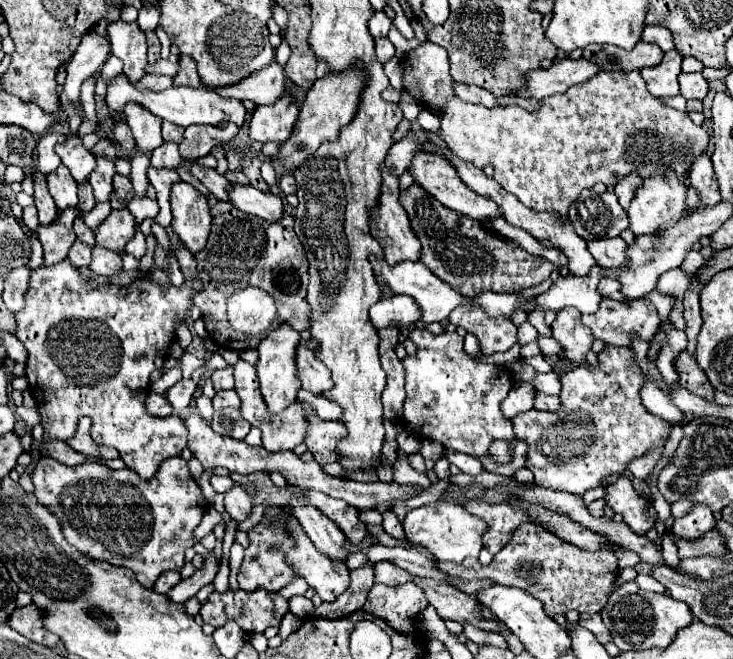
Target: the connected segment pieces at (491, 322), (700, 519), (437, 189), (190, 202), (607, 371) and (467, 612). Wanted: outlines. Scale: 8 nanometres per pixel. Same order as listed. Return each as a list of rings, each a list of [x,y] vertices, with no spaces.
[[[461,304],[451,312],[451,322],[463,326],[479,340],[483,354],[507,352],[517,344],[517,328],[505,316],[491,318],[479,304]]]
[[[693,504],[693,508],[683,518],[675,520],[671,530],[675,536],[693,540],[697,536],[703,536],[707,530],[713,530],[713,524],[715,524],[715,516],[709,510],[709,506]]]
[[[417,152],[417,154],[413,156],[413,160],[411,160],[407,172],[413,176],[413,180],[415,180],[421,188],[425,188],[425,192],[429,192],[435,200],[439,200],[445,208],[449,208],[449,210],[453,210],[453,212],[465,214],[465,216],[469,216],[469,218],[473,218],[473,220],[479,220],[479,222],[489,220],[489,218],[495,218],[495,216],[501,214],[501,212],[497,210],[497,204],[495,204],[493,200],[471,192],[471,190],[459,180],[459,176],[457,176],[453,164],[449,164],[445,158],[441,158],[441,156],[437,156],[437,154]]]
[[[187,182],[173,184],[171,190],[171,228],[179,242],[191,254],[205,248],[211,232],[211,214],[207,198]]]
[[[605,346],[605,350],[599,354],[599,366],[577,366],[571,372],[567,372],[561,378],[563,390],[561,390],[561,408],[559,398],[549,396],[543,392],[535,392],[535,408],[521,412],[511,418],[515,436],[519,440],[525,440],[527,444],[527,462],[525,468],[529,468],[535,476],[535,484],[551,490],[569,492],[575,496],[583,496],[587,490],[593,490],[601,486],[601,480],[613,474],[623,474],[627,470],[627,464],[635,458],[641,458],[649,448],[661,444],[669,434],[669,422],[657,420],[655,416],[649,416],[645,412],[639,388],[645,380],[641,374],[639,364],[635,362],[635,352],[631,348],[617,348],[617,346]]]
[[[417,578],[413,582],[425,590],[427,602],[437,610],[437,614],[443,620],[469,622],[481,630],[495,630],[497,628],[495,622],[489,622],[481,616],[479,602],[475,600],[475,596],[463,594],[449,584],[437,584],[435,580],[429,580],[429,578]]]

